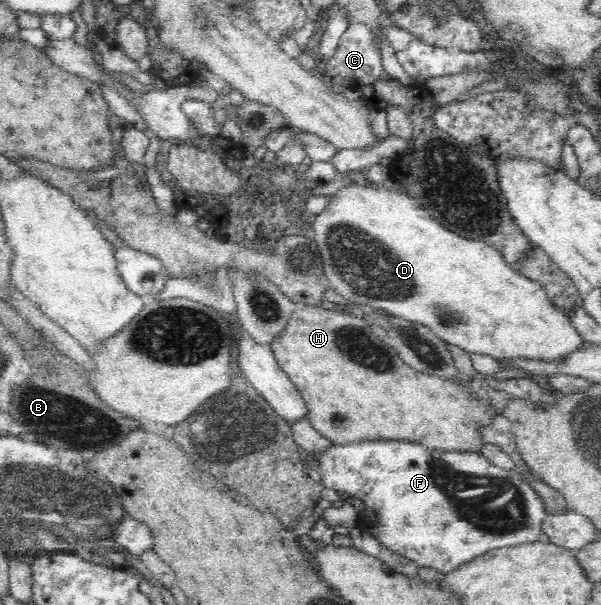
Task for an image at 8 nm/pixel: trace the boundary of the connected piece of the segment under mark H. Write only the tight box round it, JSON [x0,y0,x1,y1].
[270,305,498,454]

